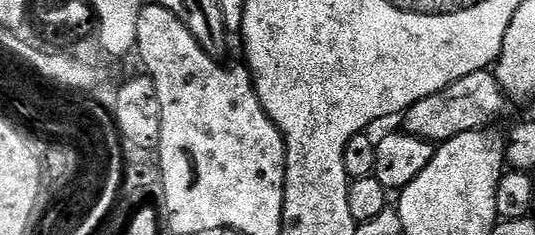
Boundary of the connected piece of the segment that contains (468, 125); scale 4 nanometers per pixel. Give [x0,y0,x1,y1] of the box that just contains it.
[402,69,509,144]

